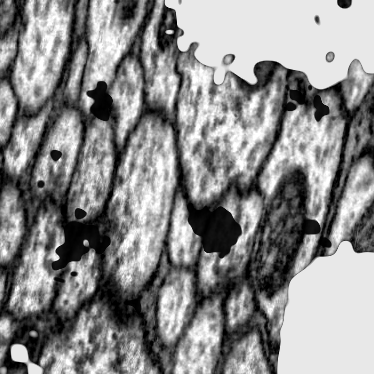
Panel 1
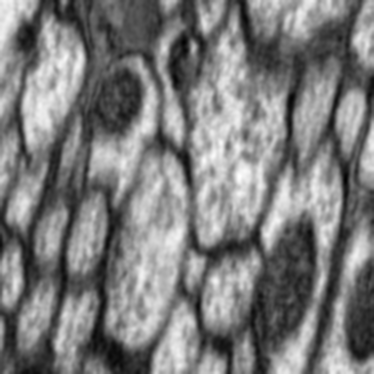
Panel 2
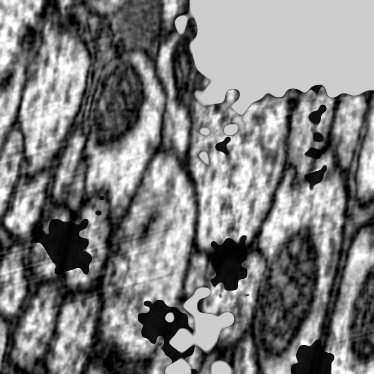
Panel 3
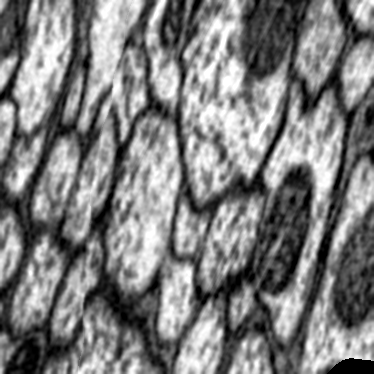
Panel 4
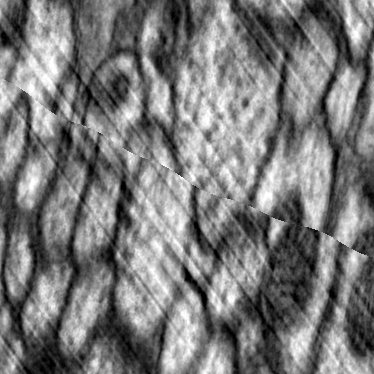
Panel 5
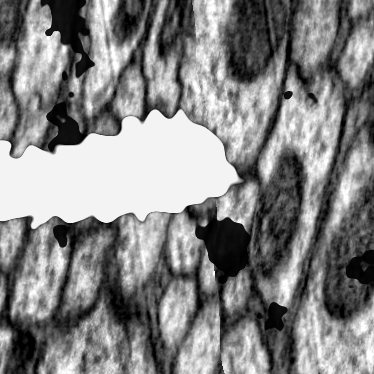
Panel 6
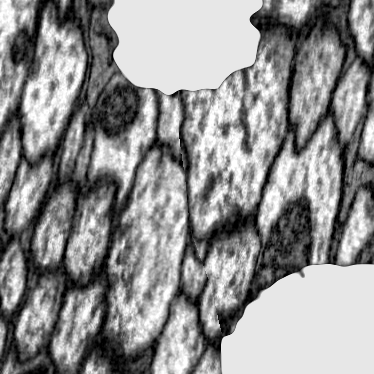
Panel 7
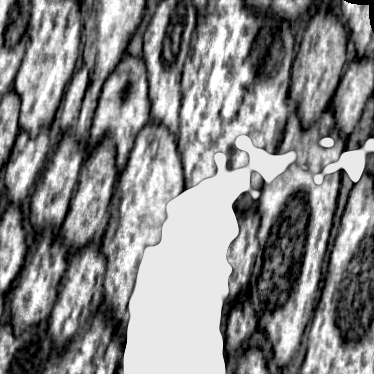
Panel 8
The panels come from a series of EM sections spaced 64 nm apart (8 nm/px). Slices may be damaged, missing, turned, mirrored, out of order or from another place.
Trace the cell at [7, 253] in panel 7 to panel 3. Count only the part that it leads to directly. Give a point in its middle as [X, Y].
[12, 281]

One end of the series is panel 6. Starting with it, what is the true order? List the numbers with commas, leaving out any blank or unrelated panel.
6, 1, 4, 8, 5, 7, 2, 3

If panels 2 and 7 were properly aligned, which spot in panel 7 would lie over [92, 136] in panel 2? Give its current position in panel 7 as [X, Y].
[93, 147]

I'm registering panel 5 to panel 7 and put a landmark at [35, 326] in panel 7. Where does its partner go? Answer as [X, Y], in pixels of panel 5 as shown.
[42, 320]

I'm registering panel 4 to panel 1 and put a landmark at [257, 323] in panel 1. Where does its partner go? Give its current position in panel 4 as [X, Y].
[259, 312]

